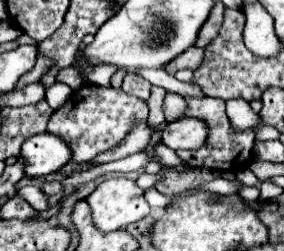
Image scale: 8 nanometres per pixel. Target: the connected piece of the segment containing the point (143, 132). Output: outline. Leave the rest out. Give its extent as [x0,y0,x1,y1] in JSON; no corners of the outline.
[94,121,158,163]

